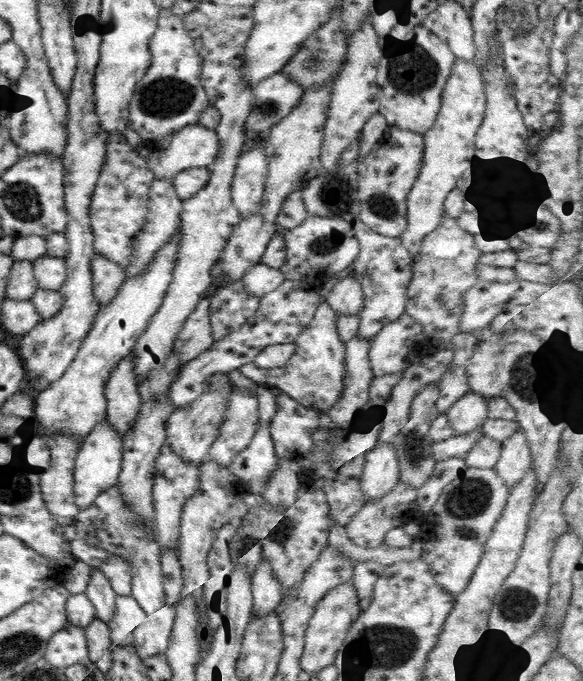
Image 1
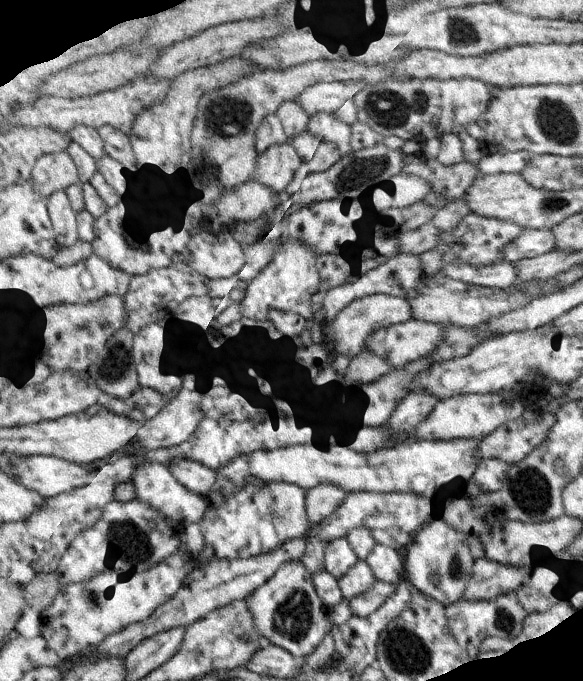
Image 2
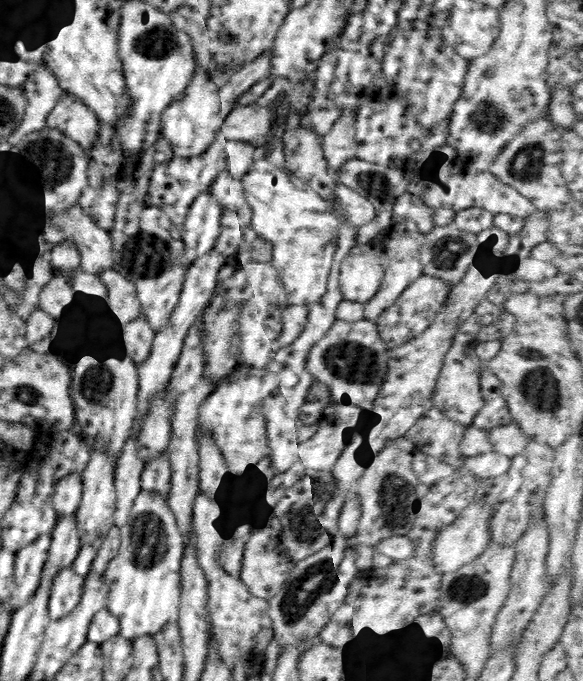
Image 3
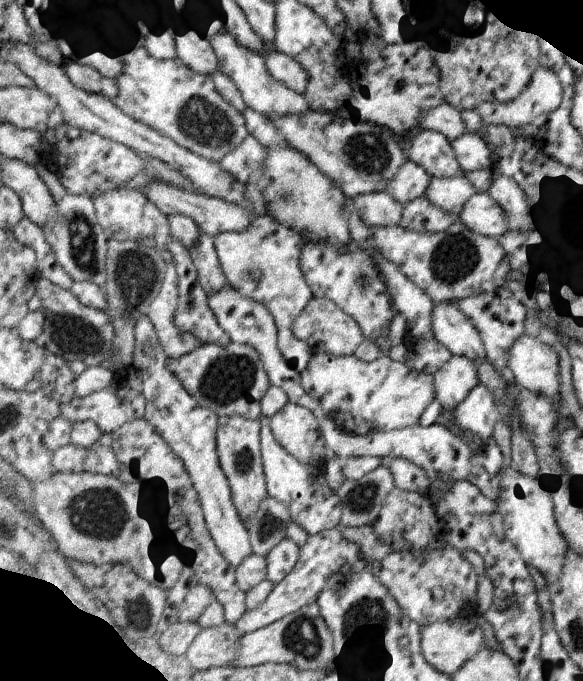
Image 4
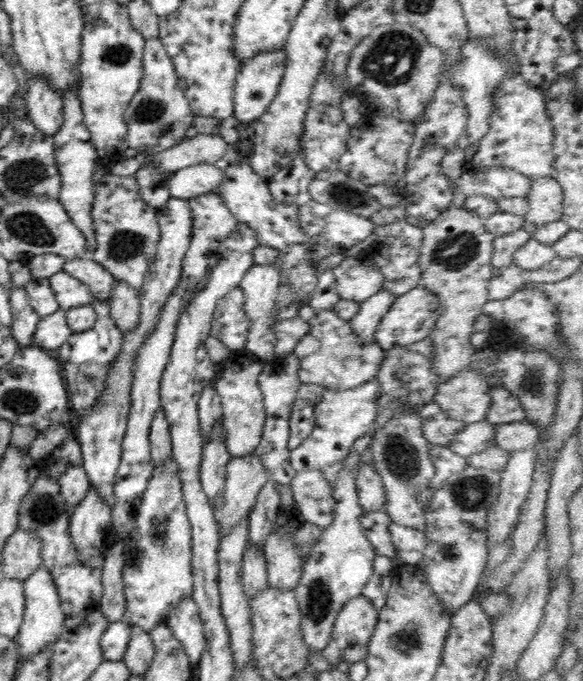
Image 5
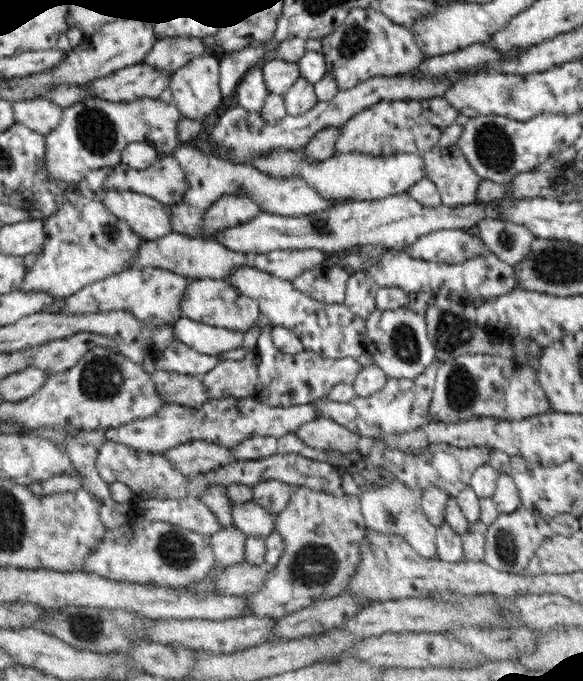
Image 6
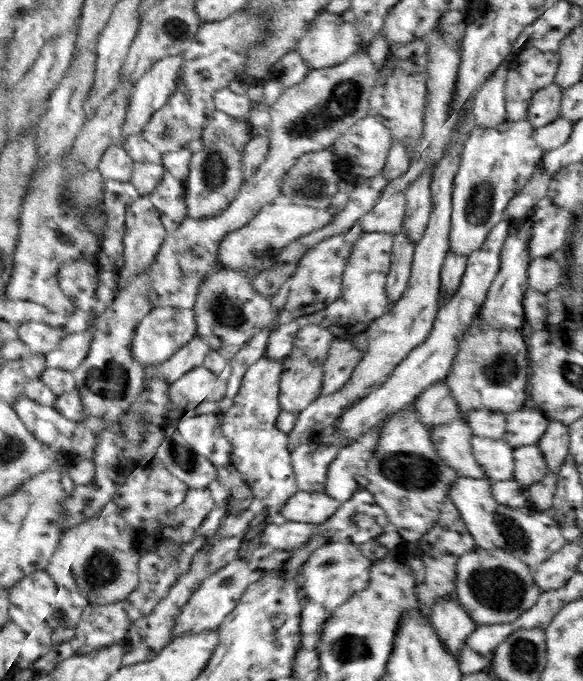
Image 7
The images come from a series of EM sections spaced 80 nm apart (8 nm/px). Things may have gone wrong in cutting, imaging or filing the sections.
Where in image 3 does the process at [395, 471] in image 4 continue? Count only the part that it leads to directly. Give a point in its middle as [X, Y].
[337, 146]

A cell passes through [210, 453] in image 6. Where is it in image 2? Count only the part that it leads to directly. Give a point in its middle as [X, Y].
[401, 190]

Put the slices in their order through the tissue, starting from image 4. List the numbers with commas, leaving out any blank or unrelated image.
4, 3, 7, 5, 2, 1, 6

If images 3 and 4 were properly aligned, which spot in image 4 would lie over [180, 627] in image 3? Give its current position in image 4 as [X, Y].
[116, 106]

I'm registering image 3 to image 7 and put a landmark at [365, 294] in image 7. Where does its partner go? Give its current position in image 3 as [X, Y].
[236, 411]

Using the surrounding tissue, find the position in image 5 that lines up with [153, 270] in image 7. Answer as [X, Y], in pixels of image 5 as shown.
[441, 365]

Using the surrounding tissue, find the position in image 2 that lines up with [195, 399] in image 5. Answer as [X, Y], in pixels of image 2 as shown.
[377, 379]

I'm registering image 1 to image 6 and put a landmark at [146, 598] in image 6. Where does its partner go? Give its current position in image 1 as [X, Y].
[506, 538]

